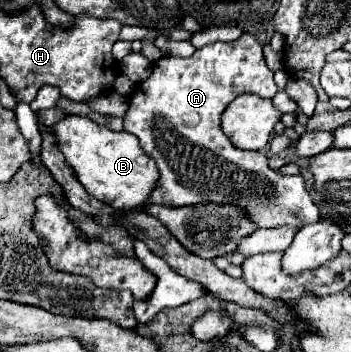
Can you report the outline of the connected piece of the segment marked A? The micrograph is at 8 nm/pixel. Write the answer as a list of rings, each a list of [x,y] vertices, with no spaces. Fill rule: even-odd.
[[[244,34],[234,42],[214,42],[196,50],[190,58],[162,56],[152,78],[140,82],[130,98],[130,108],[124,116],[124,130],[140,140],[140,146],[148,156],[152,156],[160,170],[160,182],[152,192],[152,202],[162,206],[192,206],[196,202],[236,202],[236,206],[248,210],[260,228],[274,228],[280,224],[290,224],[302,228],[308,222],[320,218],[318,206],[314,204],[306,182],[302,176],[282,176],[268,166],[268,158],[262,152],[250,152],[236,148],[230,138],[220,128],[220,116],[226,106],[240,94],[260,94],[264,98],[274,98],[278,92],[274,84],[274,72],[266,66],[262,56],[262,44]]]

